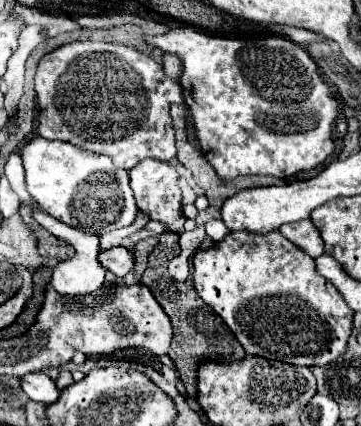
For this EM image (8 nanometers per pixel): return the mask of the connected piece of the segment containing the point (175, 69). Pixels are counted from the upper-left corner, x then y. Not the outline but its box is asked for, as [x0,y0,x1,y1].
[163,53,181,81]

